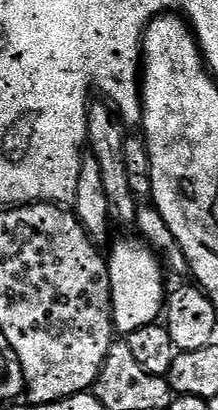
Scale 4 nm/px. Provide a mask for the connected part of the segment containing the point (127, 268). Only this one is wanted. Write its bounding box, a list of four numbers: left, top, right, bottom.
[107,237,167,335]

